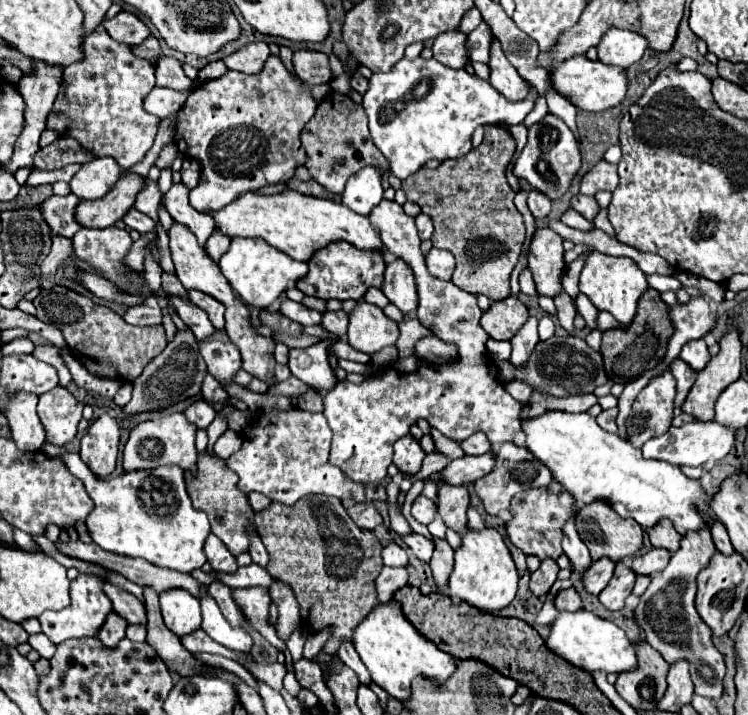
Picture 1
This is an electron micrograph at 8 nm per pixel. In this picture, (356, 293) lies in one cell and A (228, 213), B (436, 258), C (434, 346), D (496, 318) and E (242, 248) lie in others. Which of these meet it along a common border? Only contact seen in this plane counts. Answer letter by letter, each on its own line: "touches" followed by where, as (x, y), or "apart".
A: touches (346, 241)
B: apart
C: apart
D: apart
E: touches (303, 275)

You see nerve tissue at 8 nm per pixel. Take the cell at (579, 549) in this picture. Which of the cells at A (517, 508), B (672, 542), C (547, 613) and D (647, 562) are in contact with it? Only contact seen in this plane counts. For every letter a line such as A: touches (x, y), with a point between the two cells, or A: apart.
A: touches (562, 532)
B: apart
C: apart
D: apart

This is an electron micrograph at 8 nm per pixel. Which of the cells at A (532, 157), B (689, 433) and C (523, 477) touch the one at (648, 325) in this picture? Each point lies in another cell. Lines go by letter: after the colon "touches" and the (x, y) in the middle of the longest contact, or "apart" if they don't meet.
A: apart
B: apart
C: apart

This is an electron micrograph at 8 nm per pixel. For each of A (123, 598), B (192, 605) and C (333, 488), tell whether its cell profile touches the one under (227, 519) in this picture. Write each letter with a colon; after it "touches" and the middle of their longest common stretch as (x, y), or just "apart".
A: apart
B: apart
C: touches (237, 478)

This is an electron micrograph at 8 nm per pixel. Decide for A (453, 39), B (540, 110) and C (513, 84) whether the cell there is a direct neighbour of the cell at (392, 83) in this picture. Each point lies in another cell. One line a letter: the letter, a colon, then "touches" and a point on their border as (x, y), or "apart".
A: touches (446, 65)
B: touches (529, 111)
C: touches (504, 95)

